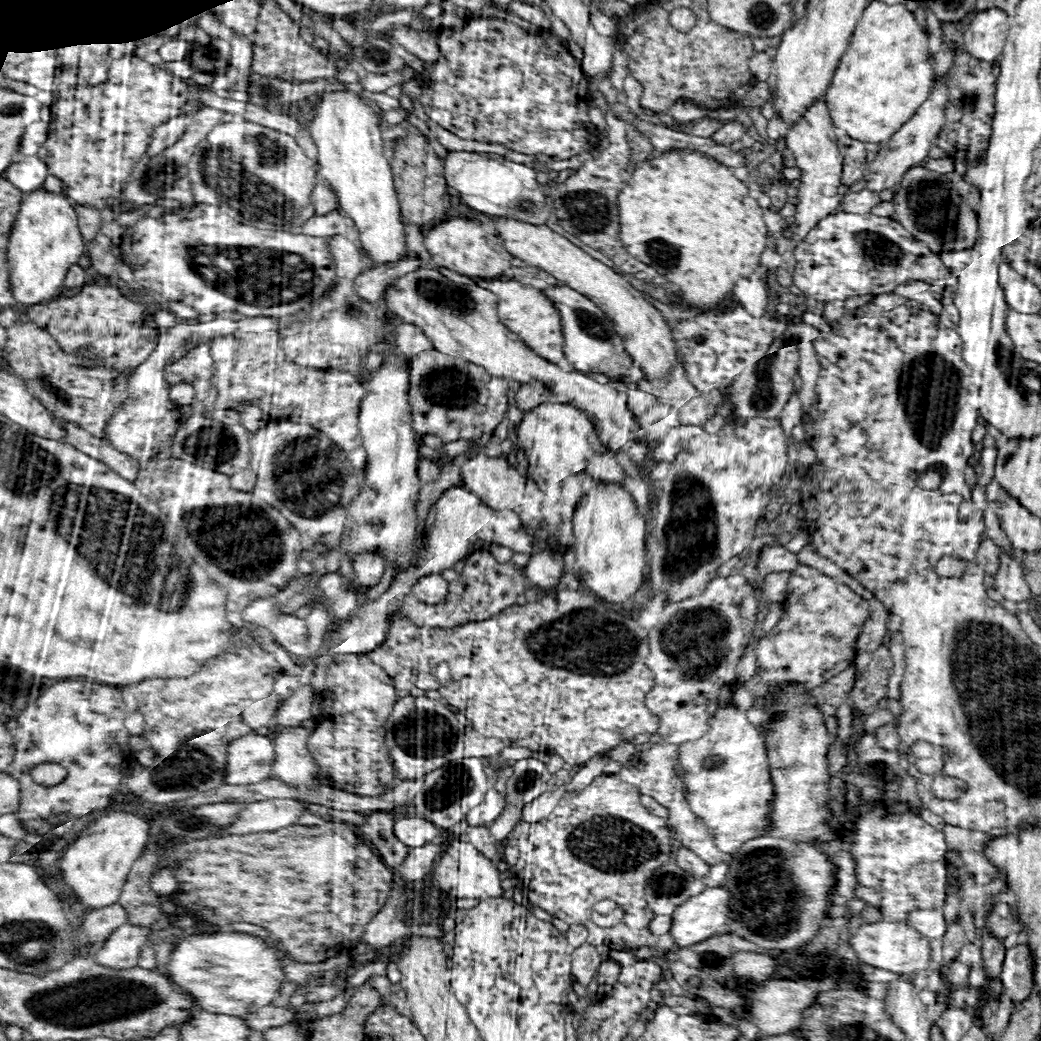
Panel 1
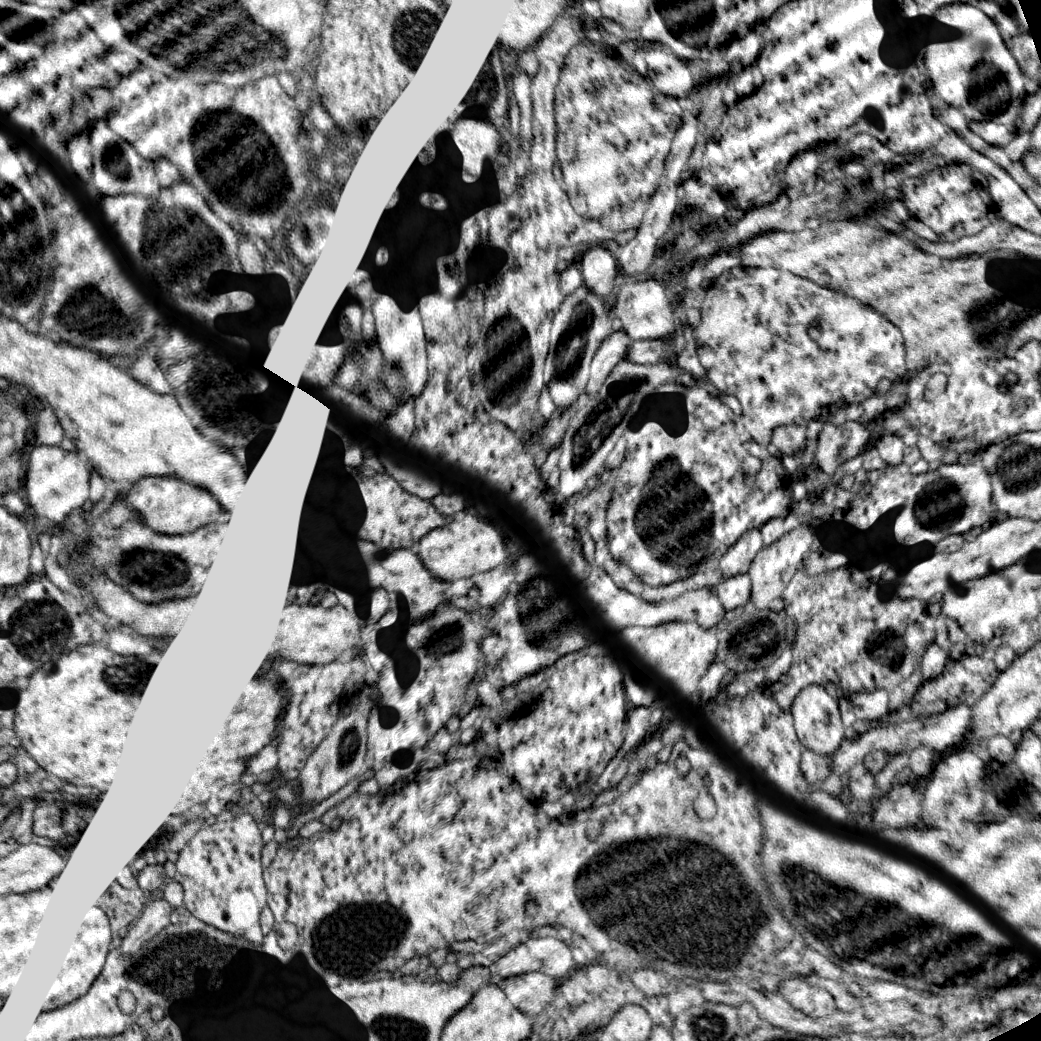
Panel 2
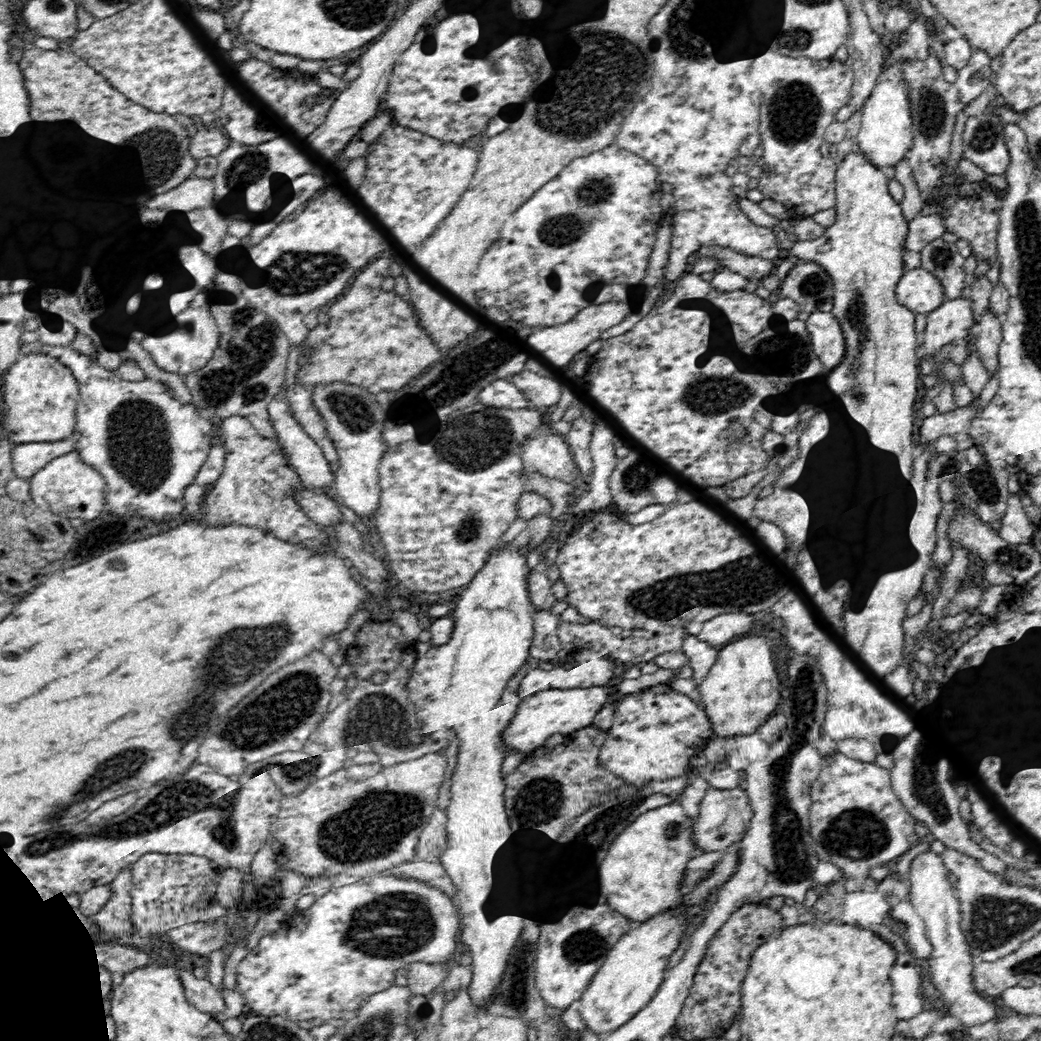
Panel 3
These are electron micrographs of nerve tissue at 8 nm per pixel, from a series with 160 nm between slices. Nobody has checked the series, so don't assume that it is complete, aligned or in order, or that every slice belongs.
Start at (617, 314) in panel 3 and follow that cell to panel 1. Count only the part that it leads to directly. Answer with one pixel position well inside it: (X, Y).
(462, 870)

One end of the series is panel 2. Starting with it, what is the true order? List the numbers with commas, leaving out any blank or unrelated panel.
2, 1, 3

